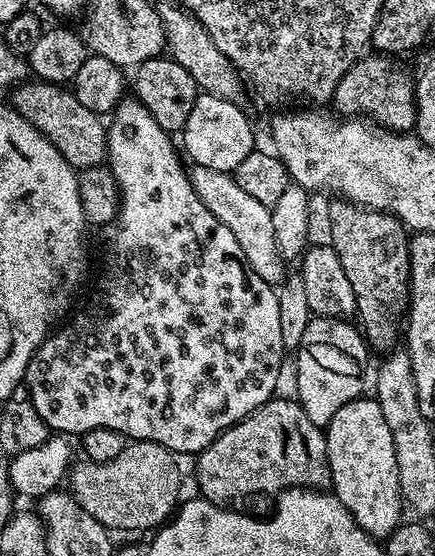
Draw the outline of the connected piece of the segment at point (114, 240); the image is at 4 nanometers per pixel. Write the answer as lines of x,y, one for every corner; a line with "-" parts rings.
123,99
119,102
118,108
112,114
112,120
109,122
106,131
106,155
108,158
108,168
114,172
114,177
118,181
120,204
118,206
118,216
113,224
109,226
108,232
110,234
106,237
107,243
110,244
106,249
106,270
103,271
102,278
98,281
98,290
94,293
94,302
90,305
90,313
84,314
83,317
71,316
65,322
65,324
67,323
66,326
63,324
61,327
55,328
34,352
26,368
24,389
30,392
27,393
28,399
34,404
36,411
40,411
40,419
44,419
44,423
55,434
71,435
70,433
75,433
75,435
81,435
92,431
96,427
112,427
112,431
120,431
127,439
133,439
135,441
155,441
163,445
165,449
169,449
175,455
181,455
181,453
197,455
202,450
207,449
224,430
231,429
236,422
243,421
250,413
254,413
275,396
274,388
278,385
278,372
282,369
282,355
284,355
284,348
280,337
280,307
277,305
278,295
275,286
264,283
264,279
260,279
260,275
256,275
256,271
252,271
252,267
246,262
244,251
240,251
240,243
236,243
236,235
232,235
232,231
228,231
228,227
224,227
224,223
220,223
220,219
216,219
216,215
212,215
212,211
208,211
208,207
204,207
204,203
200,203
200,195
196,195
196,191
192,187
187,166
182,166
183,158
180,156
180,153
180,158
178,158
178,153
174,150
173,143
170,142
173,141
171,134
166,133
164,127
160,127
160,123
156,123
156,119
152,119
152,115
148,115
146,108
136,99

